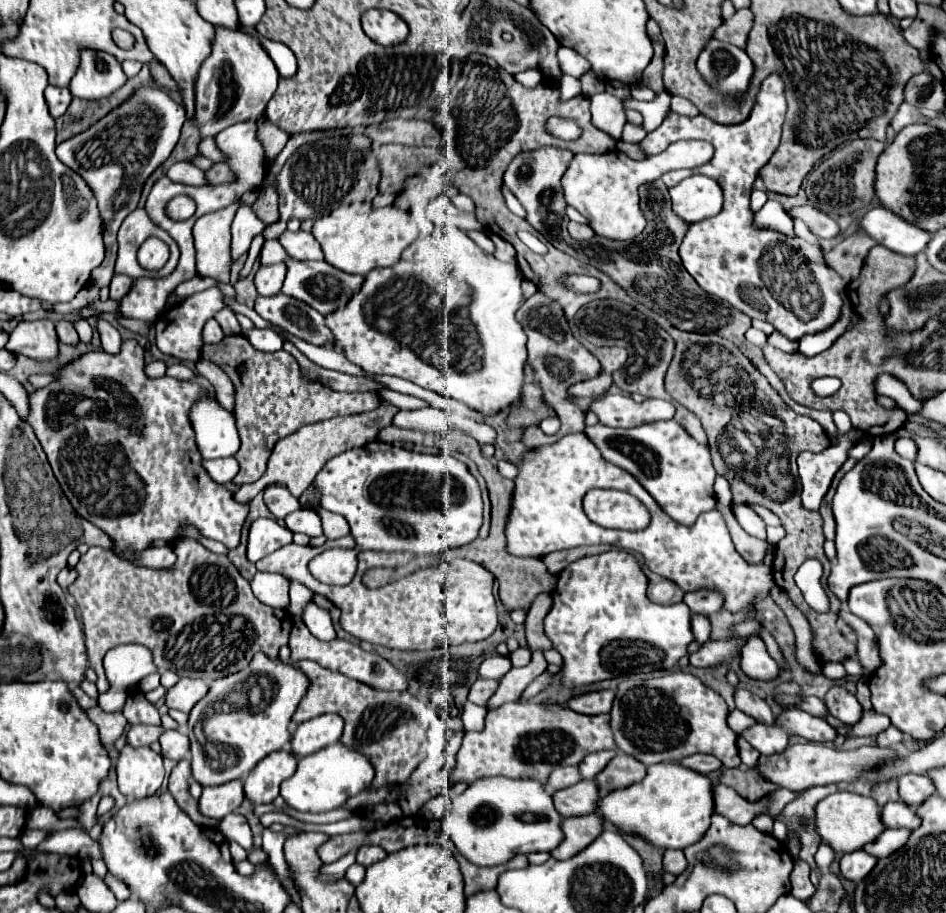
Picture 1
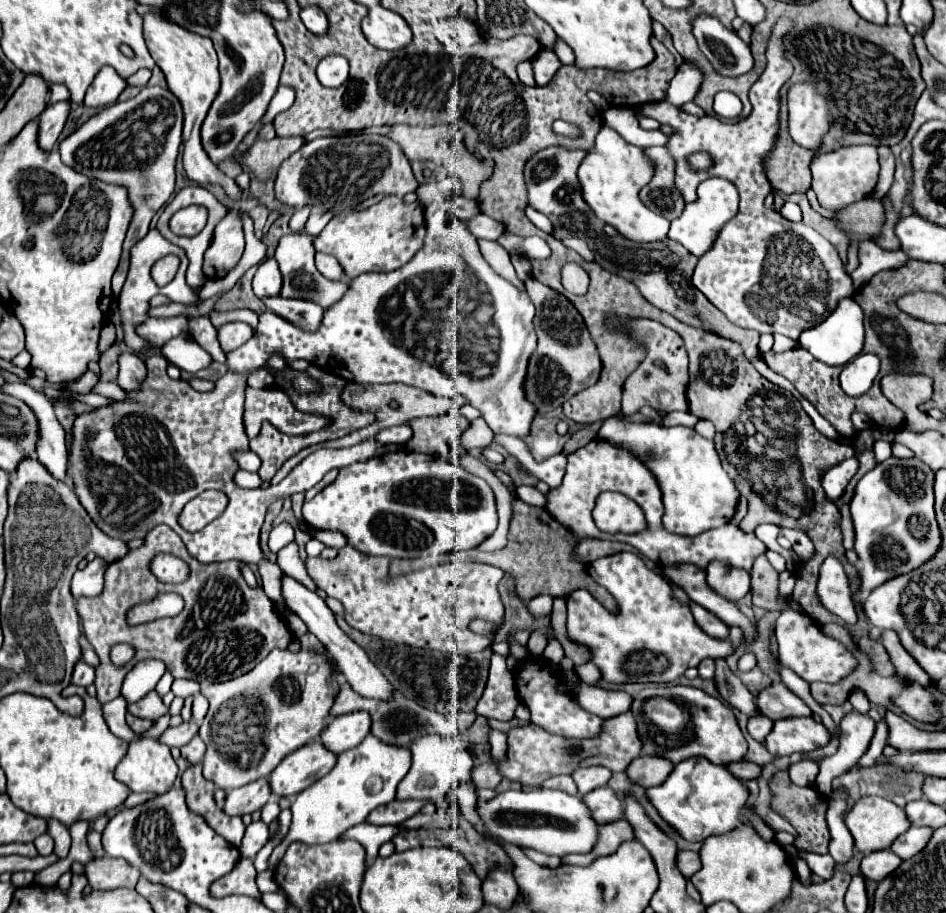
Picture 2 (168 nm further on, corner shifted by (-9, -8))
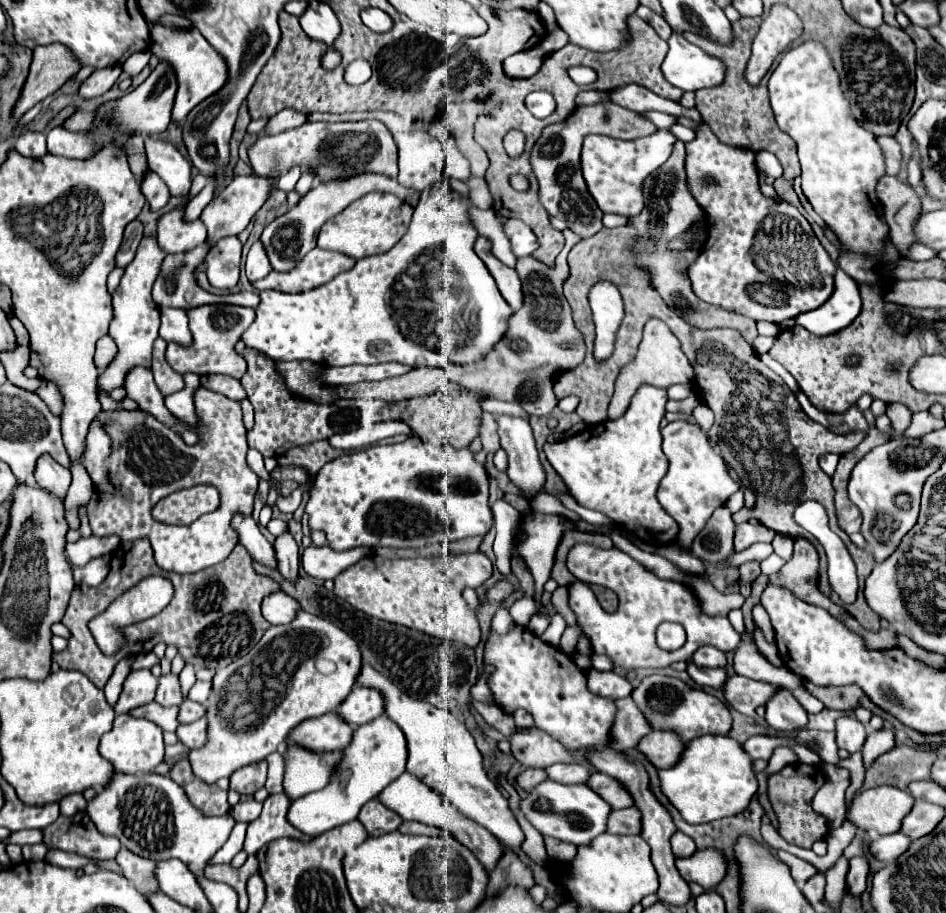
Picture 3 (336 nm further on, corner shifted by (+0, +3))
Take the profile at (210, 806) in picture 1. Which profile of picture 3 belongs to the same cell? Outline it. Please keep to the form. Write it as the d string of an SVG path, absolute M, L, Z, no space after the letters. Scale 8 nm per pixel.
M267 762L249 764L247 768L239 768L239 772L233 772L233 776L229 778L229 788L249 796L265 786L265 778L267 778Z

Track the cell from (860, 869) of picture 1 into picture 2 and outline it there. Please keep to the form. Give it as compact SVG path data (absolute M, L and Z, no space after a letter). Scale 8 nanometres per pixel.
M882 849L882 851L874 851L864 855L860 871L866 879L874 879L874 881L882 881L884 877L888 877L898 865L902 863L902 859L892 851L892 849Z

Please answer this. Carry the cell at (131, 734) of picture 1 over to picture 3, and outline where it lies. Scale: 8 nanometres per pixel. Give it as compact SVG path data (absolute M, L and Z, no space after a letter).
M185 700L185 702L179 706L179 724L195 722L195 720L199 720L203 714L205 714L205 706L203 706L203 704Z

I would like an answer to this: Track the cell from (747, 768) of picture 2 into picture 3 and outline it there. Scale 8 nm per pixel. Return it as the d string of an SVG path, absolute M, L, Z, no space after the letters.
M753 736L753 738L749 738L745 744L743 744L743 748L745 748L745 752L753 758L753 760L769 760L771 758L771 754L773 754L773 750L777 748L777 746L793 746L793 744L797 744L793 738L775 738L775 736Z

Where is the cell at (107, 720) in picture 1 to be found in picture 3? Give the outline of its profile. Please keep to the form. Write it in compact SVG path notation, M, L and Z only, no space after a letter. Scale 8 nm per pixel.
M151 702L151 704L145 704L145 706L131 710L129 714L135 716L135 718L147 718L147 720L155 722L157 726L161 726L163 730L175 732L175 728L179 726L179 724L177 724L178 712L178 706L164 708L163 706L159 706L157 702Z

